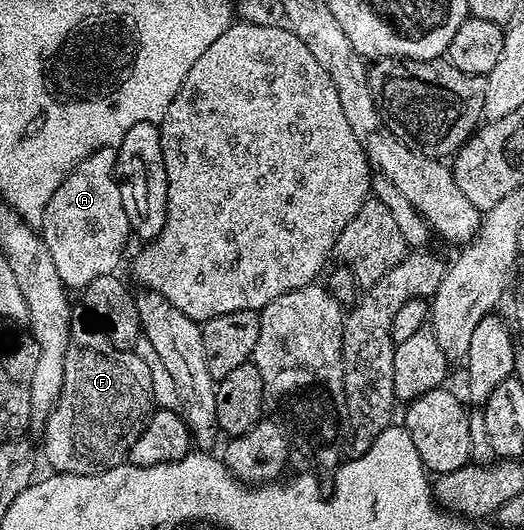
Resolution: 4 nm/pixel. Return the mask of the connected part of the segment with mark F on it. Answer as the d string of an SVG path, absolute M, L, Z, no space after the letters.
M81 316L73 319L67 356L63 360L63 388L43 427L44 461L45 458L49 461L50 471L59 474L101 474L104 470L122 465L128 459L131 444L135 444L145 421L155 409L151 372L145 359L133 350L120 350L110 342L104 329L89 322L84 322Z

